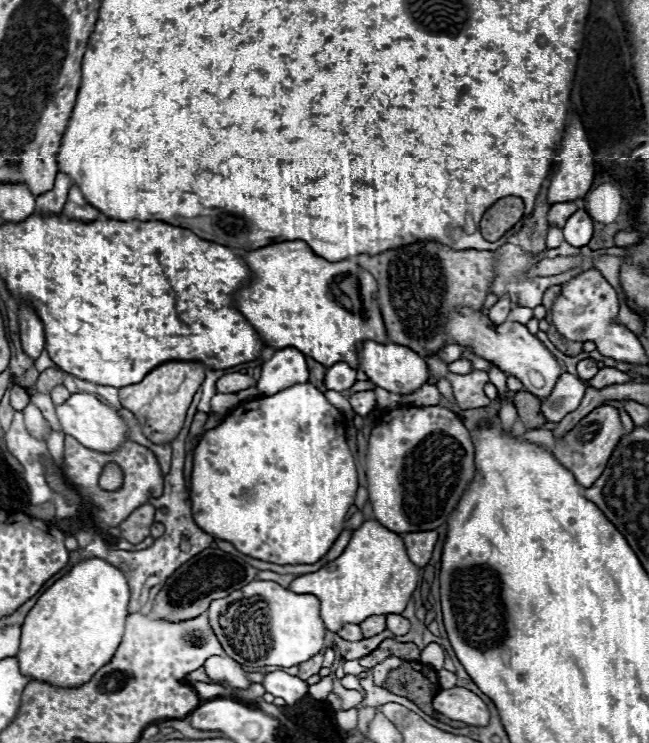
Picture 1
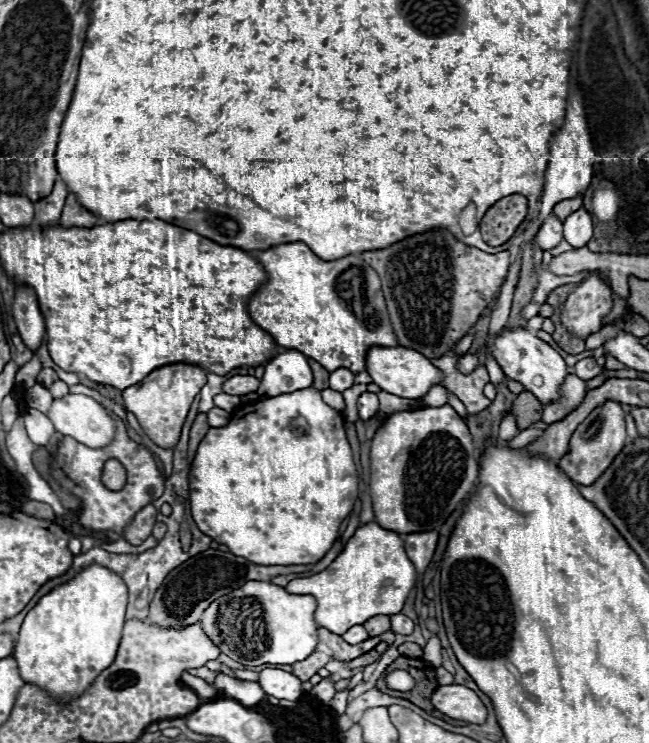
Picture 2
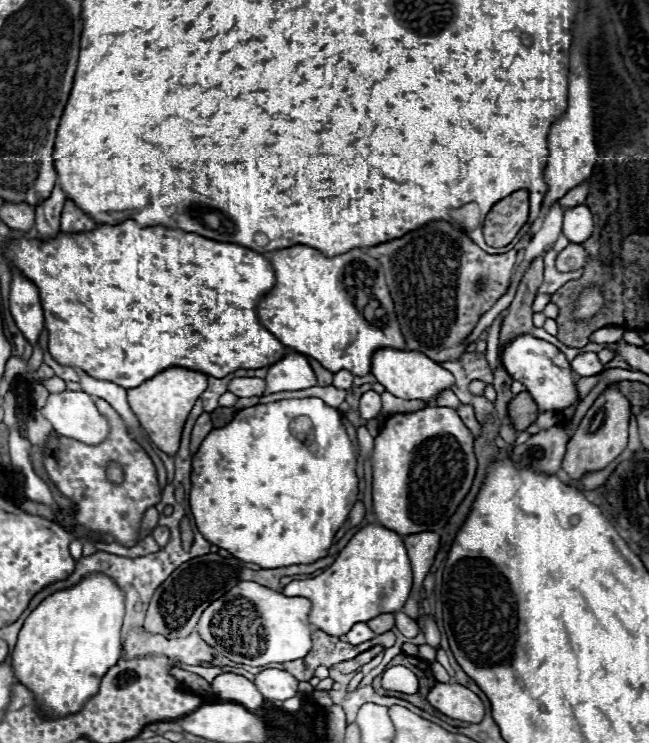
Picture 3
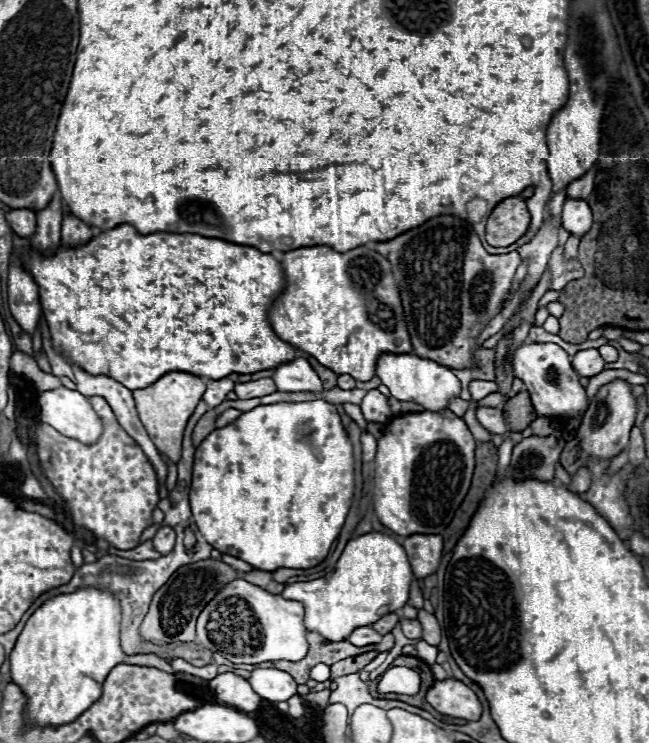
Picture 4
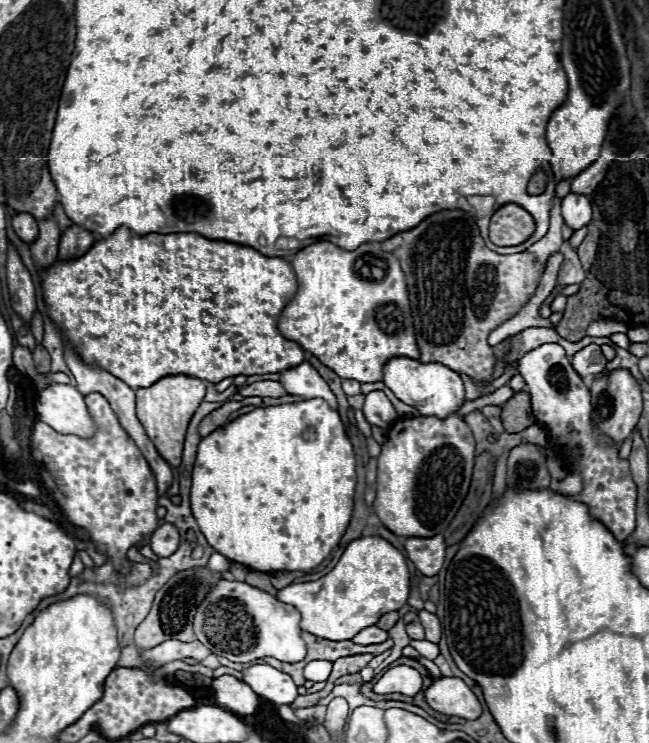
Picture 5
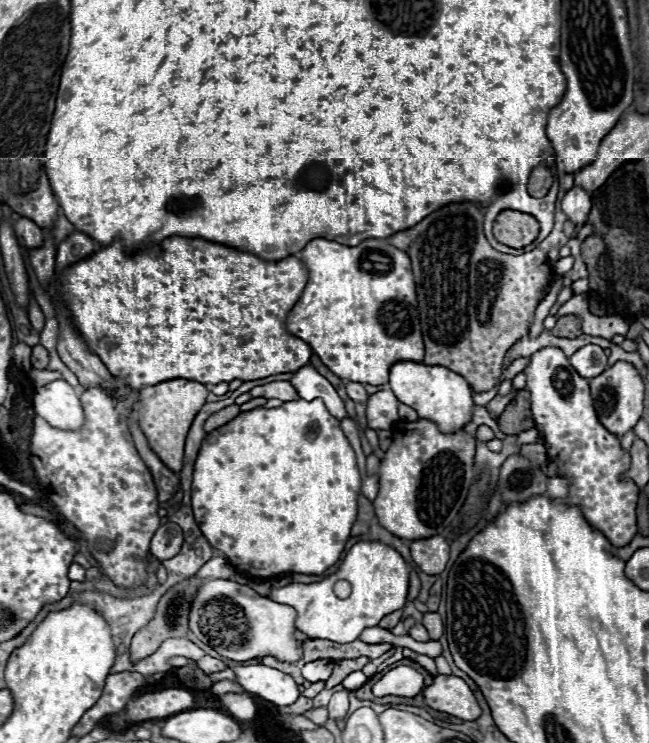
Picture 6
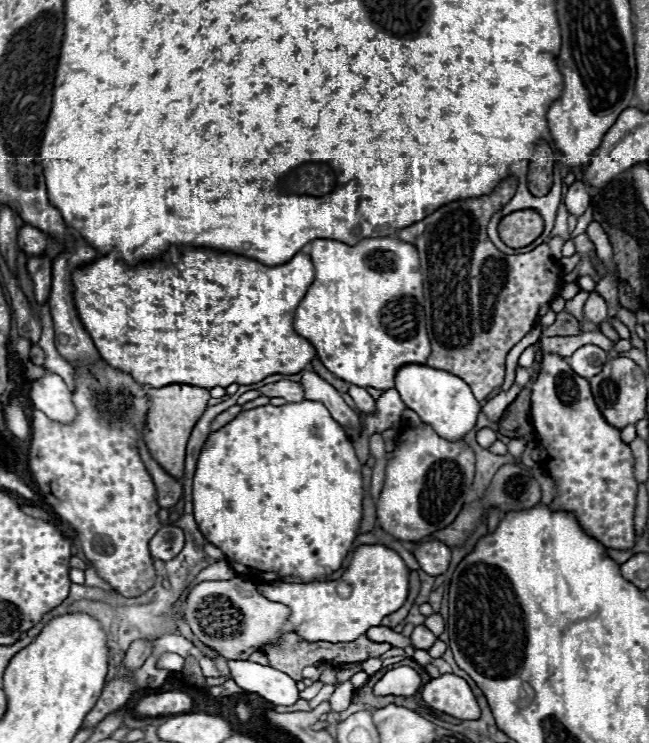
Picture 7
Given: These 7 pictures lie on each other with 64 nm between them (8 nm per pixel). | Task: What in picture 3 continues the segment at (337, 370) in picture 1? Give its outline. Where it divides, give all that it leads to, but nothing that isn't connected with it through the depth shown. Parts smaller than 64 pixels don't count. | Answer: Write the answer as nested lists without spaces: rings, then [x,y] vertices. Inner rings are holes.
[[[340,370],[340,372],[334,374],[332,386],[336,386],[338,390],[348,390],[348,388],[352,388],[352,378],[354,378],[354,376],[352,376],[348,370]]]

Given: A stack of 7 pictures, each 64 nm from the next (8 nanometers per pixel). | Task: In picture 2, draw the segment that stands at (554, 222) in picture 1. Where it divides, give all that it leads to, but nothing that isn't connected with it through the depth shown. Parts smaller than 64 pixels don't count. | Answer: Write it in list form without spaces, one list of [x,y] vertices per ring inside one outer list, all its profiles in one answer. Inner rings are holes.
[[[576,196],[576,198],[570,198],[570,200],[562,200],[554,206],[552,214],[558,218],[558,220],[566,220],[572,212],[576,212],[578,208],[582,208],[582,196]]]

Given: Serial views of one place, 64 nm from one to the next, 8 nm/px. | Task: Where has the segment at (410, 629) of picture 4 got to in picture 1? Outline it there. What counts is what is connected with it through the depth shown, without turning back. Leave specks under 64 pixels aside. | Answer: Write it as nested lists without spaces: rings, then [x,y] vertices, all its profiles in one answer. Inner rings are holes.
[[[388,614],[386,616],[386,628],[394,634],[394,636],[404,636],[410,630],[410,622],[406,618],[402,618],[400,614]]]

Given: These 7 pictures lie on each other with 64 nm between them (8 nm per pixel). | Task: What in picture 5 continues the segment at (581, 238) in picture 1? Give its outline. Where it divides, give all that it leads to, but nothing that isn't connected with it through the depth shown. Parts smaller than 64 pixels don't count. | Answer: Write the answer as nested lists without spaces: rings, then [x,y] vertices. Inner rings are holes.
[[[568,194],[562,200],[562,216],[564,216],[564,224],[570,226],[572,230],[586,228],[592,220],[592,208],[588,198],[582,194]]]

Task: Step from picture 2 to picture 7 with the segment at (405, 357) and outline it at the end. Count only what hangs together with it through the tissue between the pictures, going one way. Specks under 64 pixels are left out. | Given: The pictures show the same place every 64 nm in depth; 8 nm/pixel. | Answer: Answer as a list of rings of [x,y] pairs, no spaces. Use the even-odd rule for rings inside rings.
[[[406,364],[398,368],[394,376],[394,388],[398,390],[402,402],[414,410],[422,422],[430,424],[442,438],[448,440],[464,438],[474,428],[478,412],[482,408],[462,378],[424,364]]]

